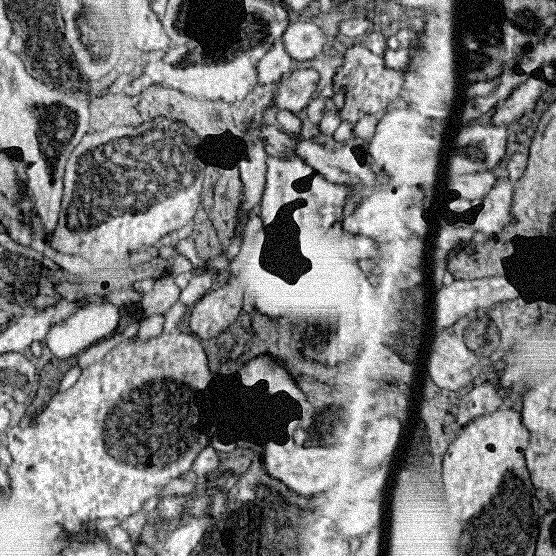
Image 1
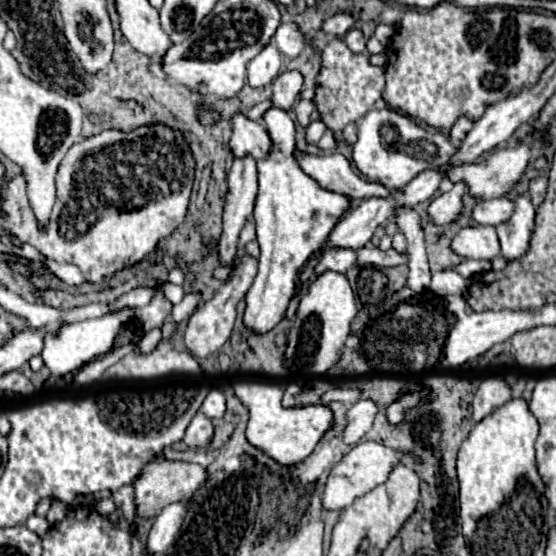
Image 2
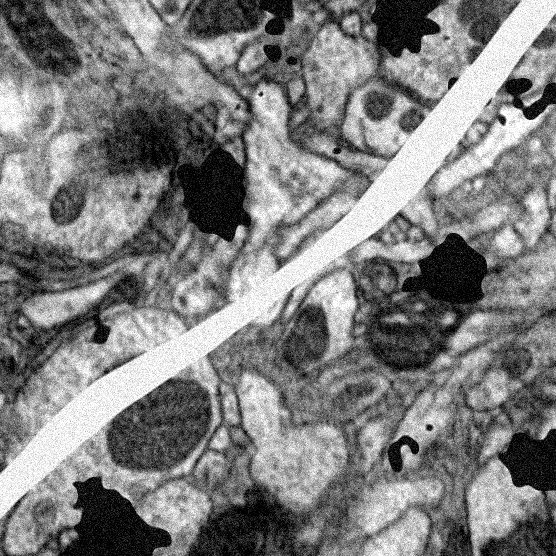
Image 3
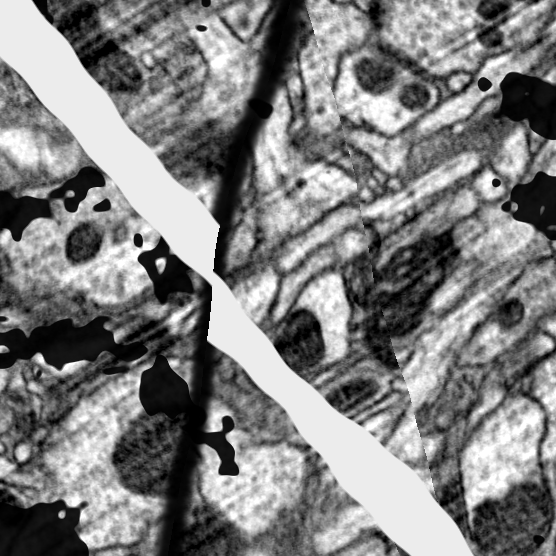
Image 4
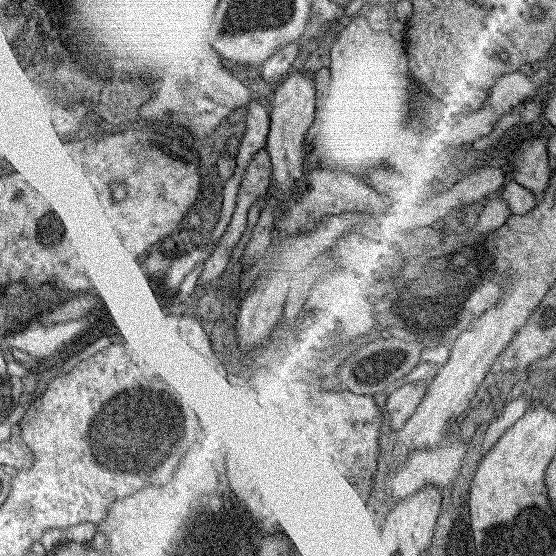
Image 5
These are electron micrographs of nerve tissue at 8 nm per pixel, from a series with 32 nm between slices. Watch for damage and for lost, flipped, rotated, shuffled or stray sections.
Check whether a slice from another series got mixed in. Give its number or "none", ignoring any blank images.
none

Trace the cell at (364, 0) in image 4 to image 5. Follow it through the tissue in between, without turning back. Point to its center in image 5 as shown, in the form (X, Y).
(398, 31)

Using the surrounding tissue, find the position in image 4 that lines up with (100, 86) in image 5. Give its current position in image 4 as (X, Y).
(125, 97)

